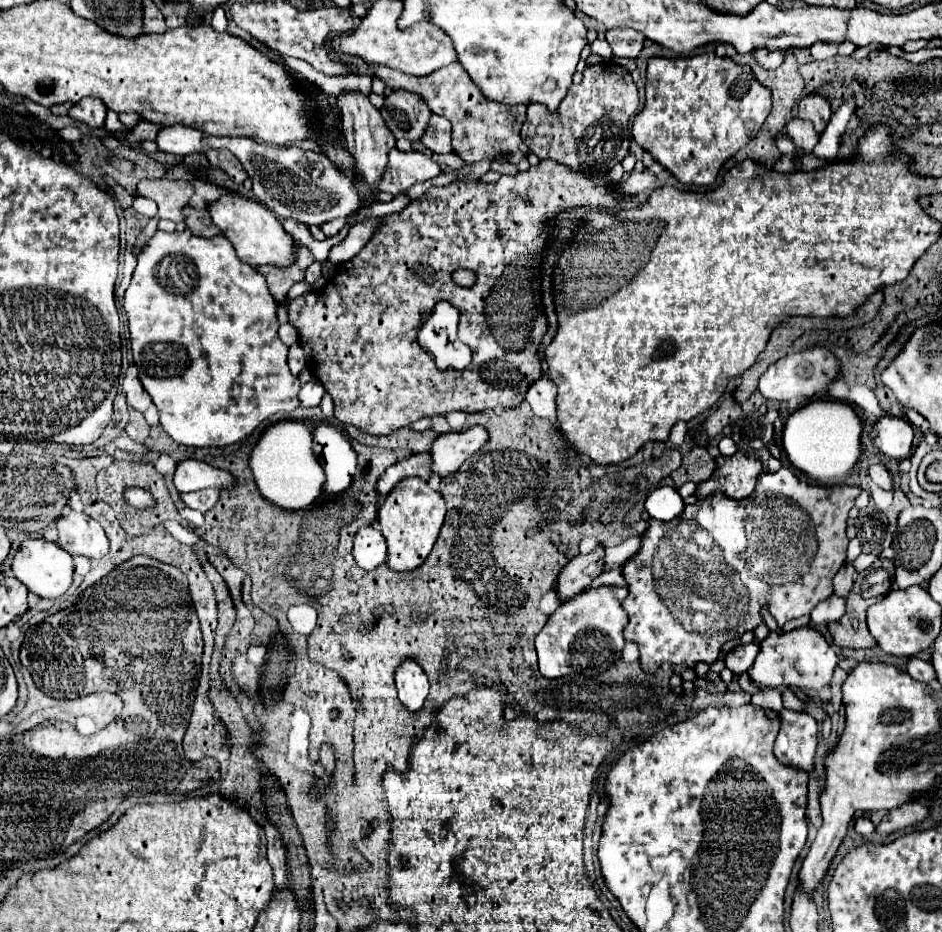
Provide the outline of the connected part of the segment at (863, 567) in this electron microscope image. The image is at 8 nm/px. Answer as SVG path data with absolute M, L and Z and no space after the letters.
M861 553L861 555L853 561L853 567L855 567L857 571L867 571L867 569L871 569L871 565L873 565L875 559L877 559L877 557L871 555L871 553Z

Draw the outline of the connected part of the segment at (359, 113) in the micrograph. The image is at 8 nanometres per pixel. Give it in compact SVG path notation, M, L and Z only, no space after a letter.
M345 93L337 97L337 105L343 115L343 133L345 133L345 149L355 159L355 169L359 173L359 181L355 181L357 195L361 199L361 207L369 207L373 203L373 197L379 193L377 183L383 177L383 171L387 167L387 153L395 147L395 137L385 127L385 121L381 113L369 103L369 99L361 93Z

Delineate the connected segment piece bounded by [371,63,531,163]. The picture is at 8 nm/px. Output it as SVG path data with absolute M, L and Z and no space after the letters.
M451 63L449 67L441 67L425 77L389 71L389 67L371 67L371 71L379 79L383 79L387 87L407 89L407 91L417 93L427 101L433 113L447 117L453 125L453 149L463 161L473 163L481 159L491 159L491 161L517 163L519 159L531 153L529 147L525 147L523 139L519 137L527 107L525 105L505 105L505 103L495 103L487 99L481 93L481 89L471 81L469 73L463 69L461 63Z

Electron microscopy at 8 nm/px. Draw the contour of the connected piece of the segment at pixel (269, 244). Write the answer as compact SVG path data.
M227 193L221 195L219 201L209 205L209 213L213 223L217 223L217 227L223 229L223 235L231 241L231 245L235 247L239 259L251 267L259 267L259 265L273 265L279 269L291 267L295 263L295 245L297 241L293 239L293 235L289 235L283 225L277 221L275 213L265 209L261 203L243 197L239 193Z

